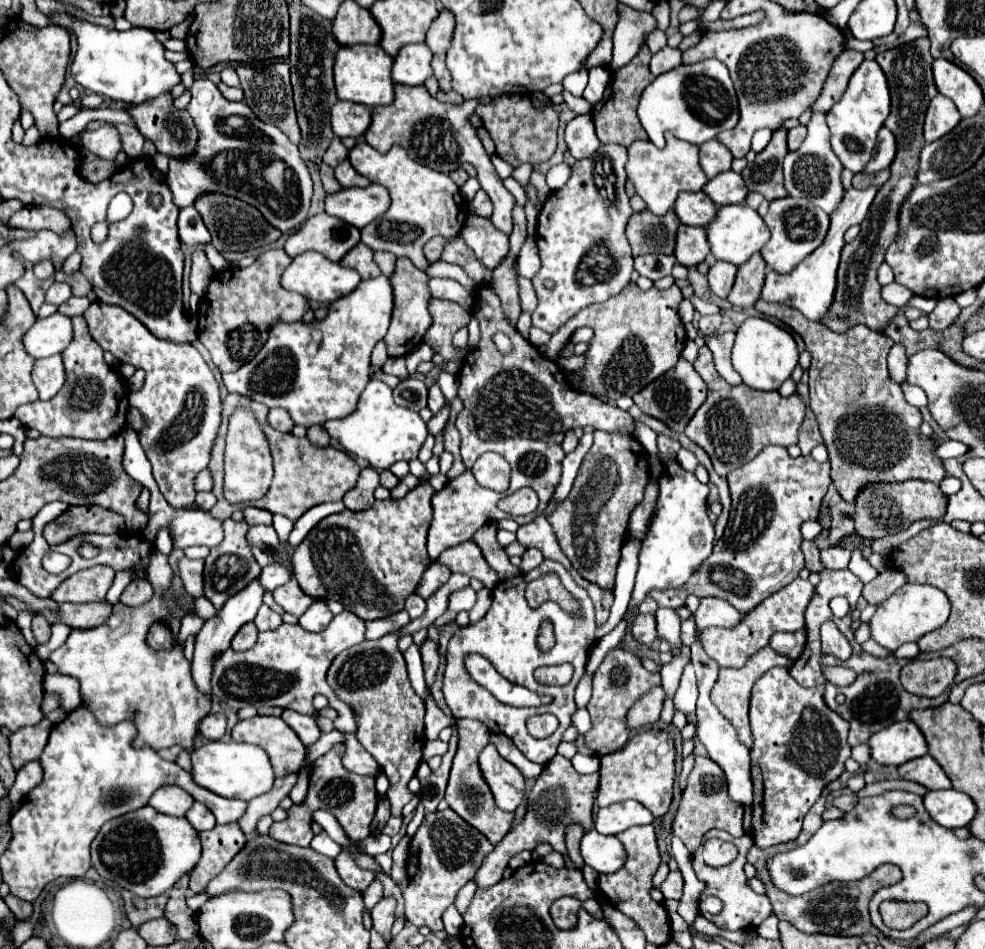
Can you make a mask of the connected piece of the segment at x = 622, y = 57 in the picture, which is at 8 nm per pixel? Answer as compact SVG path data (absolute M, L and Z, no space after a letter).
M619 5L619 15L621 19L613 35L613 61L609 65L613 71L627 65L645 43L645 37L657 29L657 21L651 13Z

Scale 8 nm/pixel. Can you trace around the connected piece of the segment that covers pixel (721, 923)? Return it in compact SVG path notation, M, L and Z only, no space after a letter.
M712 829L705 833L702 844L711 839L711 837L717 837L717 839L729 841L729 843L737 845L739 855L737 855L737 859L735 859L733 863L723 865L723 867L709 867L709 865L705 865L705 863L699 863L697 859L693 861L693 869L695 869L697 879L705 883L705 889L703 889L701 897L699 897L699 905L703 905L703 901L705 901L707 895L715 895L715 897L719 897L719 899L723 901L723 909L721 909L721 913L711 915L711 913L707 913L707 911L701 907L701 914L706 919L709 919L711 923L715 923L717 927L723 927L723 929L755 929L755 927L757 927L767 915L771 915L773 909L771 909L771 903L769 903L767 895L757 895L757 893L749 887L747 877L745 877L745 873L743 873L745 855L747 855L747 851L751 849L753 839L751 839L749 835L743 835L743 837L735 839L733 835L729 835L729 833L724 830Z

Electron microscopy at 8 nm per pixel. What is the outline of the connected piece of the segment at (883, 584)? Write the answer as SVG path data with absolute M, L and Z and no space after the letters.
M887 569L883 573L879 573L871 583L867 583L863 587L863 597L869 601L869 603L883 603L885 599L889 599L899 587L903 587L907 583L907 575L899 569Z

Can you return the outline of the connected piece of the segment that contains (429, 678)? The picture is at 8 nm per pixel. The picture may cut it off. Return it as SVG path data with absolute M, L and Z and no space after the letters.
M427 639L421 647L421 657L423 657L423 669L425 669L425 681L427 687L433 687L435 683L435 675L437 675L437 667L439 667L439 653L437 653L437 645Z

